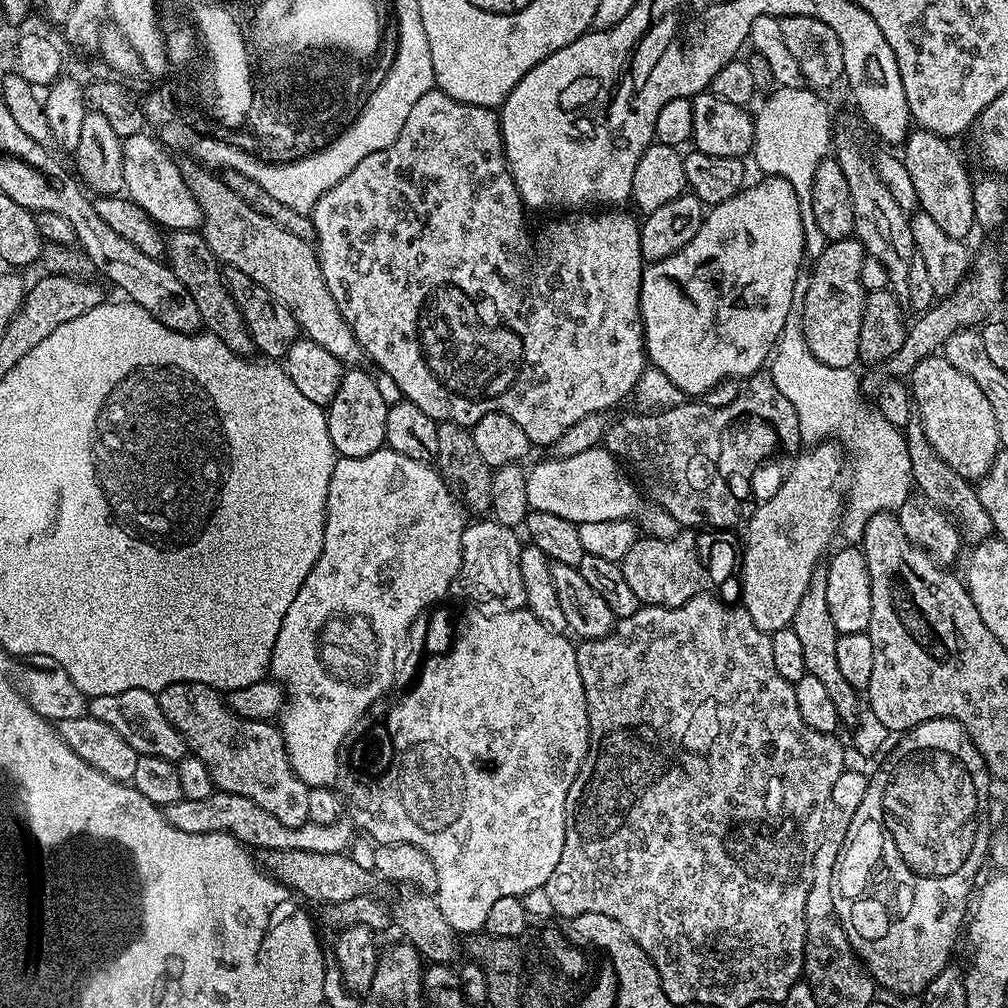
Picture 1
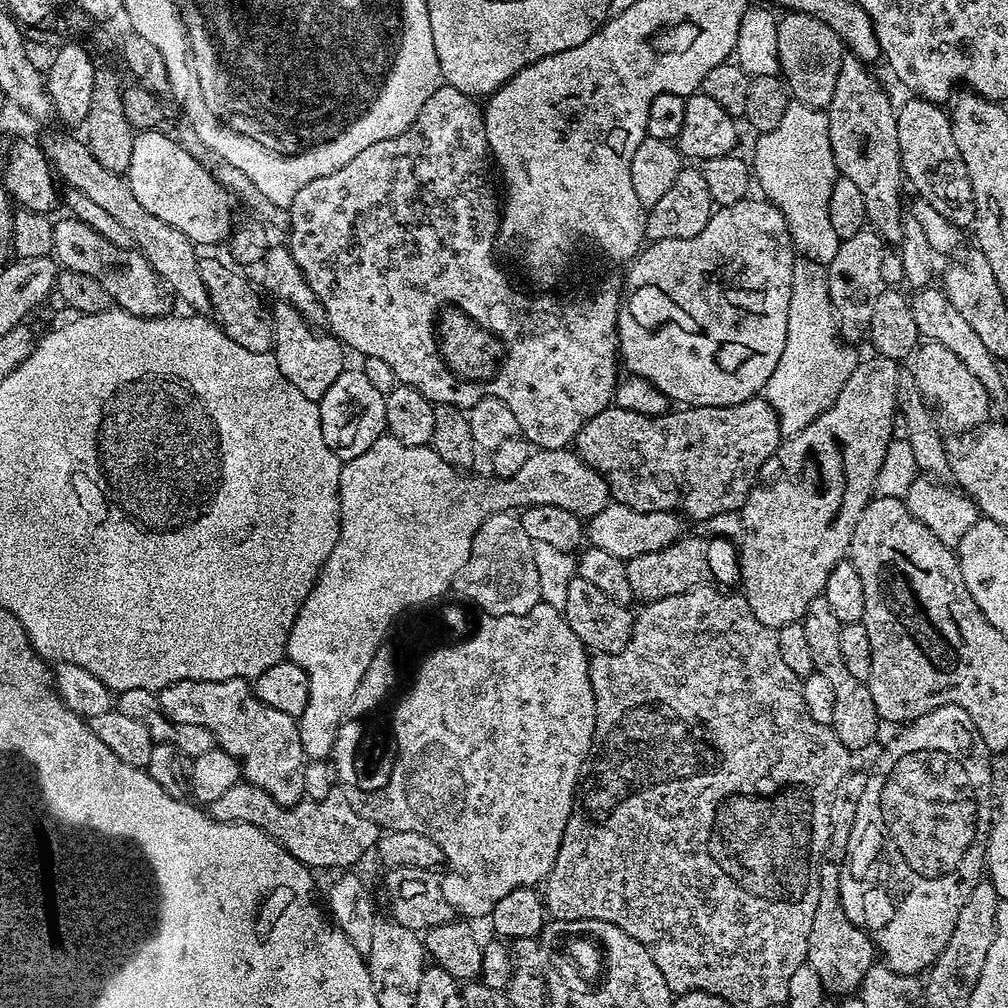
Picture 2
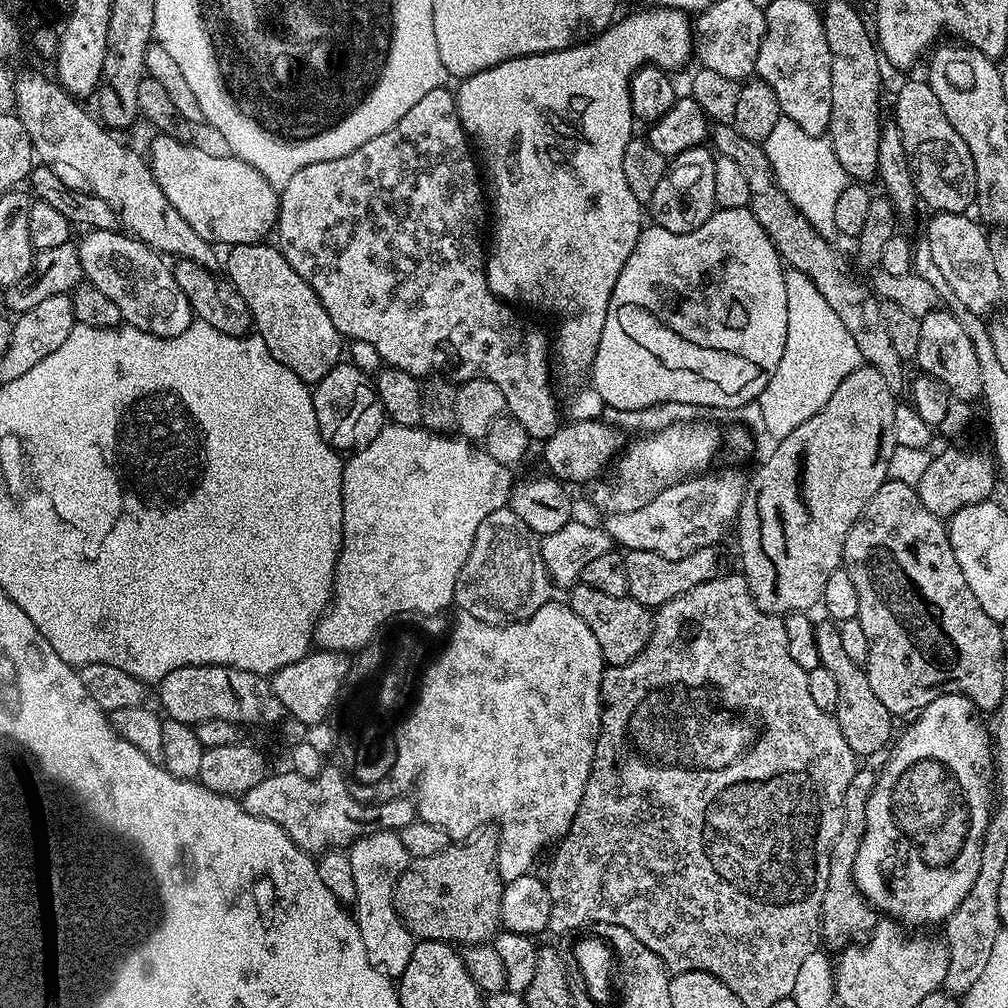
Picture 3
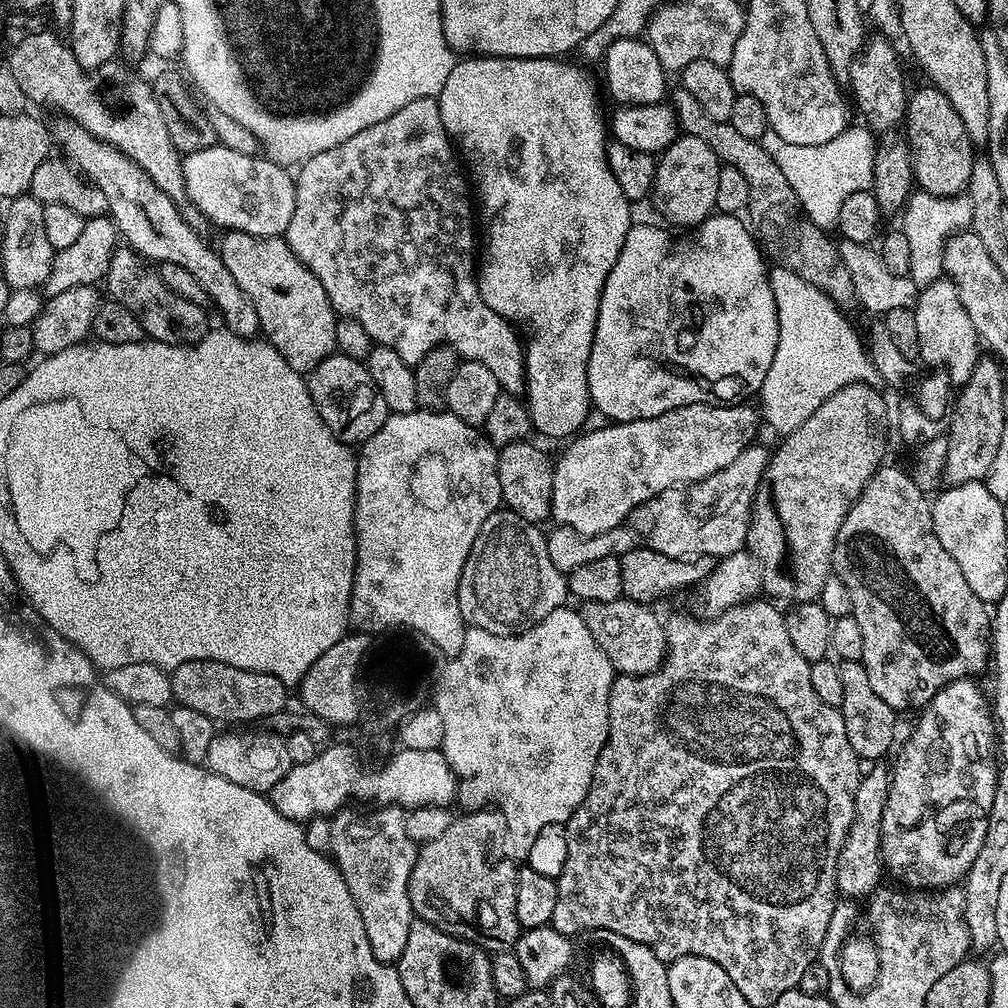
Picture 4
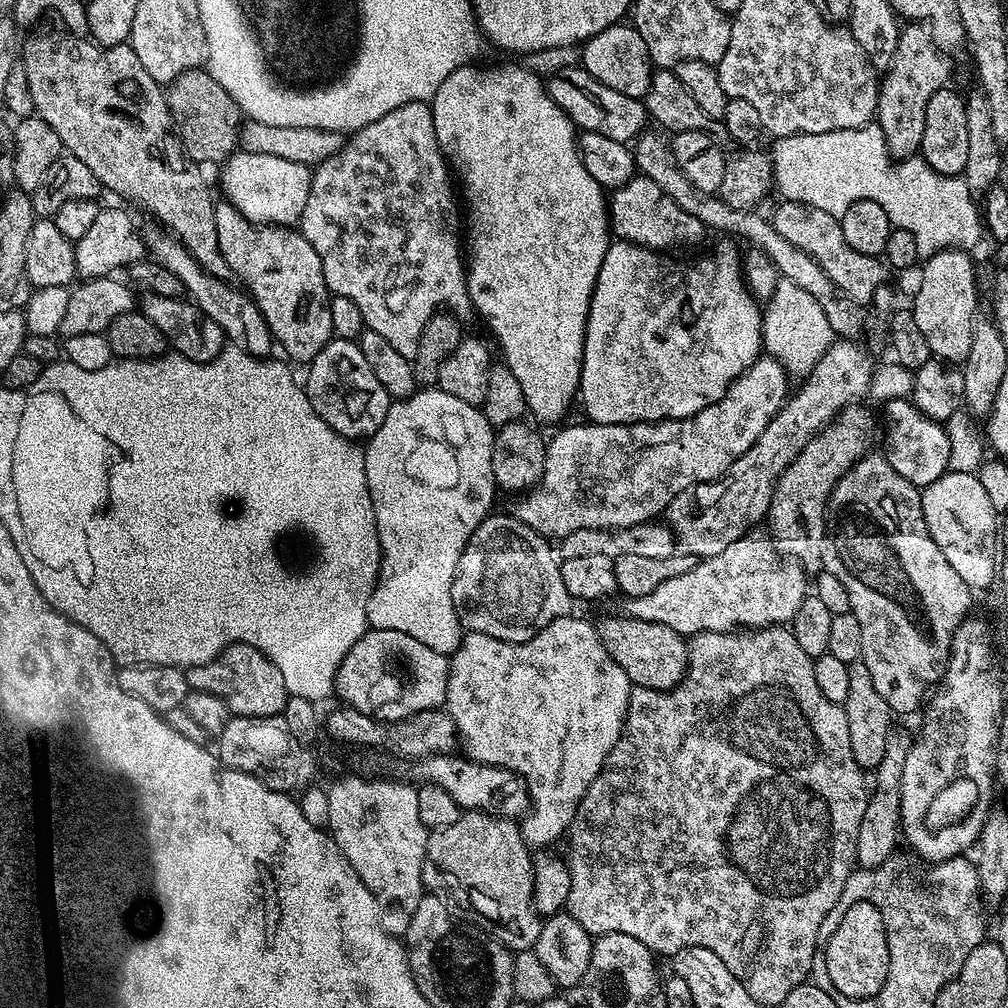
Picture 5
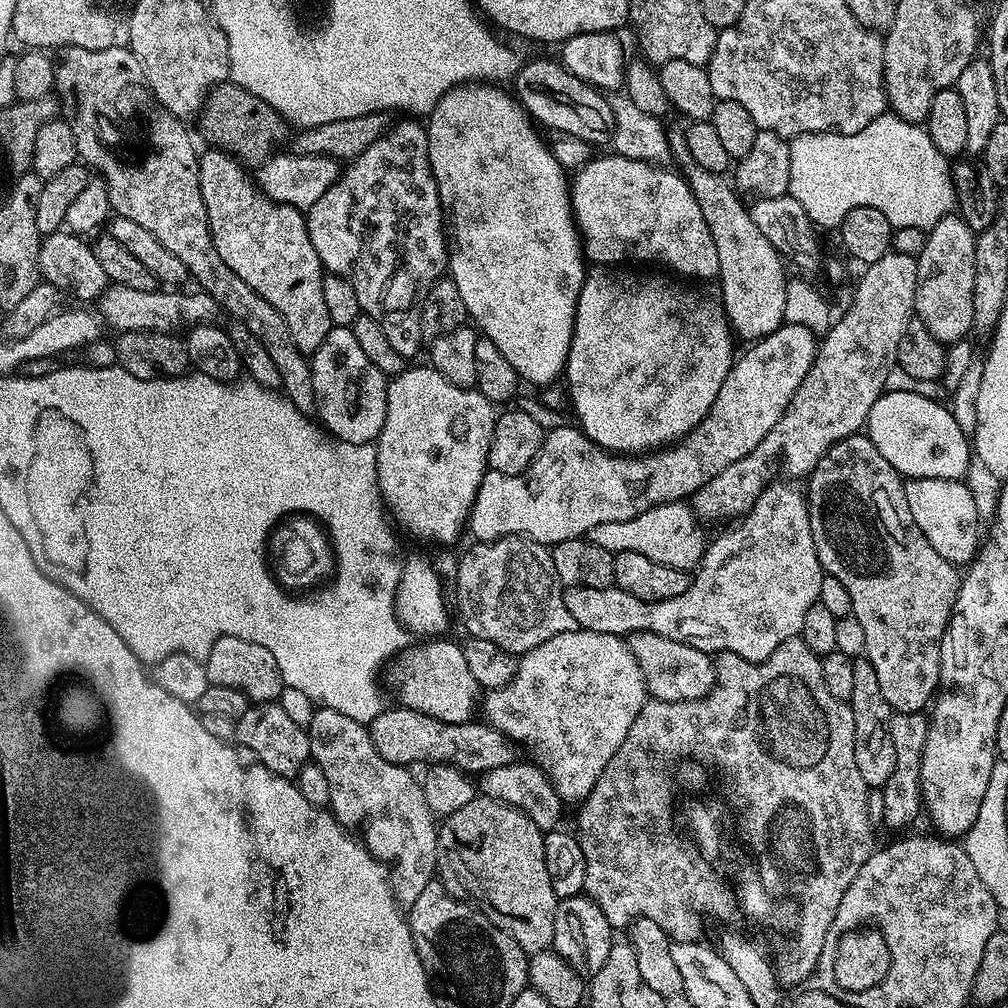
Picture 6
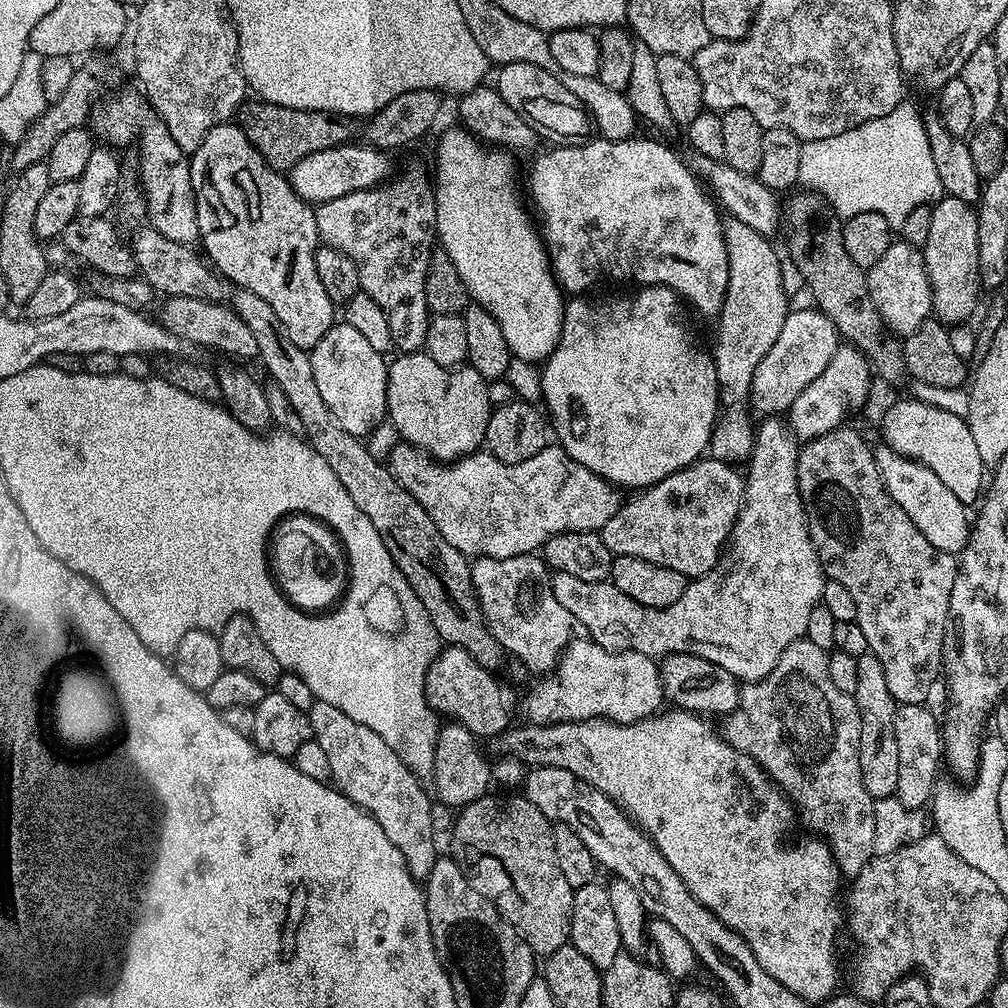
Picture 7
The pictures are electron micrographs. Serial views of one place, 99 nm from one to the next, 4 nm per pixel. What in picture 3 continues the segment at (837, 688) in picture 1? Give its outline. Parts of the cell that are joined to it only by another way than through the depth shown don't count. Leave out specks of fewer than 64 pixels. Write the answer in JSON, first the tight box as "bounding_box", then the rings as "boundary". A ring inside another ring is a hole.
{"bounding_box":[816,623,894,757],"boundary":[[[817,623],[816,645],[818,646],[820,667],[830,670],[830,674],[838,686],[838,706],[834,715],[842,730],[842,738],[846,738],[846,746],[850,746],[850,750],[855,752],[857,757],[872,756],[875,752],[880,751],[883,753],[889,747],[888,739],[892,740],[894,736],[892,733],[894,717],[874,695],[867,671],[846,655],[844,647],[842,647],[839,627],[835,623],[827,623]]]}

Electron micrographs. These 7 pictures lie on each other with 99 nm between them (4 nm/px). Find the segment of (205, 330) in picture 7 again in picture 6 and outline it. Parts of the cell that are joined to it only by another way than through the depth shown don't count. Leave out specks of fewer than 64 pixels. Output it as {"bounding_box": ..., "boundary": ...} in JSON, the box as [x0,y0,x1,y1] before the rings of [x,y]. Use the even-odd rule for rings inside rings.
{"bounding_box":[98,284,218,334],"boundary":[[[112,284],[105,290],[98,301],[98,312],[103,323],[116,328],[117,333],[121,332],[167,332],[169,334],[180,334],[197,324],[211,324],[217,319],[218,309],[214,298],[210,298],[207,292],[195,290],[196,292],[180,292],[184,290],[157,290],[147,292],[146,290],[130,290],[125,284]]]}

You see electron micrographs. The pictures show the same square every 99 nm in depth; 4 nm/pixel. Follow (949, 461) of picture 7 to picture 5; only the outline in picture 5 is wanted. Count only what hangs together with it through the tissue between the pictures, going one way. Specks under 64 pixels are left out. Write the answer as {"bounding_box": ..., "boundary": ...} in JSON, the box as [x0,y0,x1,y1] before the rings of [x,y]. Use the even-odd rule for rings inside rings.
{"bounding_box":[884,399,951,488],"boundary":[[[909,399],[885,403],[886,434],[884,455],[890,466],[912,485],[923,488],[943,476],[949,469],[951,445],[945,427],[937,420],[926,418]]]}

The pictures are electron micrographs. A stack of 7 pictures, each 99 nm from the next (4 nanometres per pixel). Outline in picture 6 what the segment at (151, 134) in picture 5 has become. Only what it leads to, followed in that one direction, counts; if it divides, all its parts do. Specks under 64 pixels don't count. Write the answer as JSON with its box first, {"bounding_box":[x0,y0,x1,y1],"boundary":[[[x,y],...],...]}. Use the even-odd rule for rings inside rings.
{"bounding_box":[55,46,316,414],"boundary":[[[113,46],[102,50],[86,50],[78,48],[65,48],[59,53],[56,65],[56,86],[55,95],[59,103],[68,113],[66,119],[68,125],[74,130],[74,142],[76,143],[77,157],[89,169],[97,168],[99,179],[106,182],[110,190],[110,202],[112,211],[116,216],[130,218],[130,222],[138,222],[142,230],[150,230],[170,254],[175,254],[182,261],[182,266],[186,266],[189,277],[197,280],[199,287],[207,292],[210,298],[214,298],[217,309],[221,313],[229,312],[235,323],[240,324],[270,354],[270,359],[274,361],[274,367],[282,377],[281,389],[283,395],[287,396],[289,402],[298,406],[306,414],[316,412],[316,395],[314,394],[314,382],[312,381],[312,365],[309,357],[294,346],[294,338],[290,338],[290,326],[226,262],[222,262],[218,250],[214,250],[214,238],[210,234],[210,226],[206,218],[206,202],[202,202],[202,190],[200,189],[200,179],[198,170],[200,162],[198,159],[198,148],[192,145],[192,140],[188,137],[185,125],[176,117],[172,116],[156,101],[156,96],[150,90],[146,82],[146,74],[138,62],[138,58],[133,54],[131,48],[127,46]]]}

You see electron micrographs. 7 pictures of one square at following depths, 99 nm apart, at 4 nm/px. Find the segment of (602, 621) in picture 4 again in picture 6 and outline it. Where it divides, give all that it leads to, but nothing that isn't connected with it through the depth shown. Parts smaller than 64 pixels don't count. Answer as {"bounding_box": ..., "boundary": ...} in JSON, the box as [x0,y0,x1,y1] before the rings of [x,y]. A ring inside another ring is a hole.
{"bounding_box":[626,632,716,702],"boundary":[[[633,632],[626,640],[630,654],[642,670],[642,678],[648,687],[648,695],[662,702],[682,702],[697,700],[716,685],[716,666],[709,653],[698,650],[689,644],[662,638],[662,634]]]}

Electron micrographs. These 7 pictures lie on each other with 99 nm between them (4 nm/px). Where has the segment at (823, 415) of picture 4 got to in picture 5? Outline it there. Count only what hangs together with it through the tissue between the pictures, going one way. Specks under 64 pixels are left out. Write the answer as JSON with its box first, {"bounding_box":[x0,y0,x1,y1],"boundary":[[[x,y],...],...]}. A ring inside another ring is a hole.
{"bounding_box":[766,403,876,570],"boundary":[[[863,403],[852,404],[849,408],[842,409],[826,427],[817,432],[810,442],[796,455],[792,465],[781,474],[776,483],[776,489],[772,495],[772,501],[768,507],[766,524],[769,524],[770,535],[780,555],[789,561],[795,562],[805,570],[819,569],[822,564],[822,549],[826,539],[826,509],[828,496],[834,490],[838,481],[851,470],[853,464],[857,464],[862,457],[869,455],[872,444],[872,431],[876,428],[876,420],[872,412],[864,408]]]}

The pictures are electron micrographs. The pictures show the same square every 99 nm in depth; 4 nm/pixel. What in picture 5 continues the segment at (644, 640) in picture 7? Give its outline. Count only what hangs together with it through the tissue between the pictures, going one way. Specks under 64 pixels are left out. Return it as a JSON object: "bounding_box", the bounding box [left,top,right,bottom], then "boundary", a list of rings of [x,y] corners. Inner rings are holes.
{"bounding_box":[622,530,810,638],"boundary":[[[753,530],[738,538],[738,542],[730,542],[722,554],[703,557],[686,574],[666,578],[666,582],[650,590],[650,594],[642,594],[642,598],[625,599],[622,612],[642,622],[670,626],[670,630],[679,632],[685,638],[697,636],[700,632],[734,632],[784,626],[792,621],[794,614],[798,614],[804,597],[809,595],[810,580],[804,576],[807,576],[805,569],[780,555],[771,535],[764,533],[763,536],[760,530]]]}

